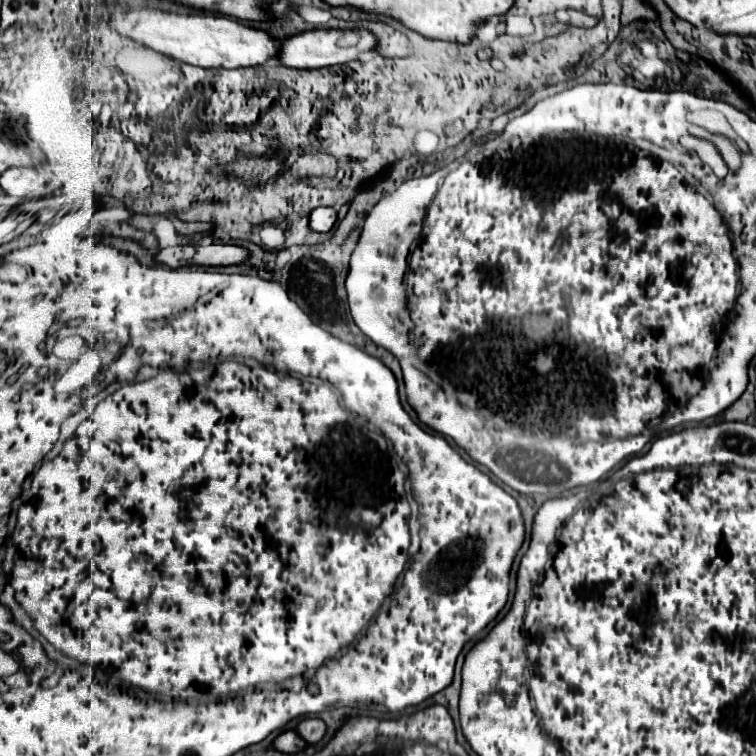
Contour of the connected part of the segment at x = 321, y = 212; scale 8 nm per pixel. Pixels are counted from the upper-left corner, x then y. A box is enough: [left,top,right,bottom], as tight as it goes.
[310,207,336,231]

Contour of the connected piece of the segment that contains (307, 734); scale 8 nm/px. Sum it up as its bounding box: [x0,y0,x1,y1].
[298,719,326,743]

